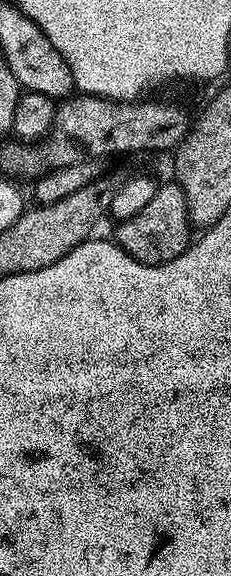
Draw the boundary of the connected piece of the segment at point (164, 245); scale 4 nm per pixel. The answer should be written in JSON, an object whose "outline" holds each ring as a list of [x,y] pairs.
{"outline":[[[170,180],[167,186],[159,185],[156,196],[148,200],[141,212],[136,212],[136,216],[128,216],[128,220],[118,222],[115,227],[112,238],[118,247],[128,252],[128,256],[149,266],[163,266],[168,260],[176,260],[176,256],[183,254],[192,241],[186,197],[181,186],[174,180]]]}

